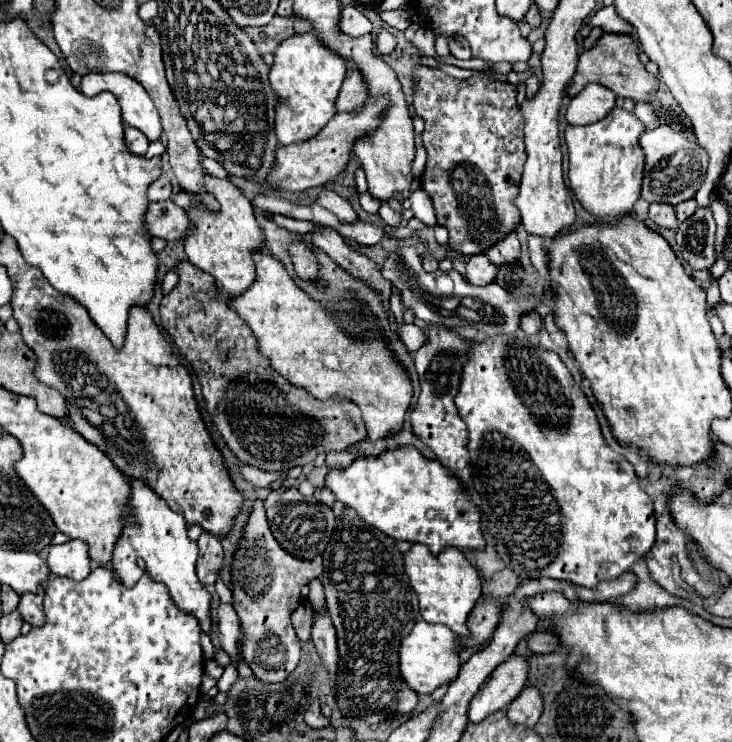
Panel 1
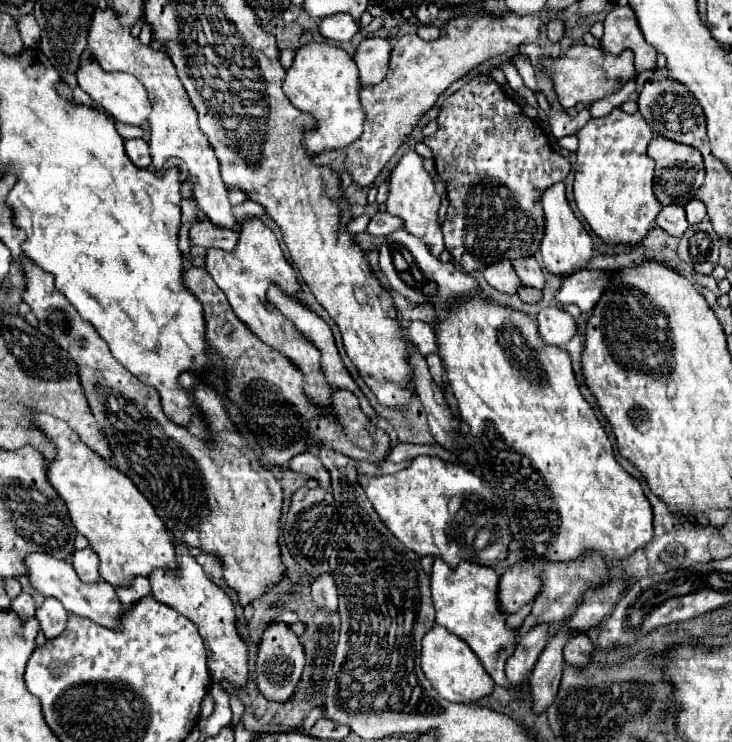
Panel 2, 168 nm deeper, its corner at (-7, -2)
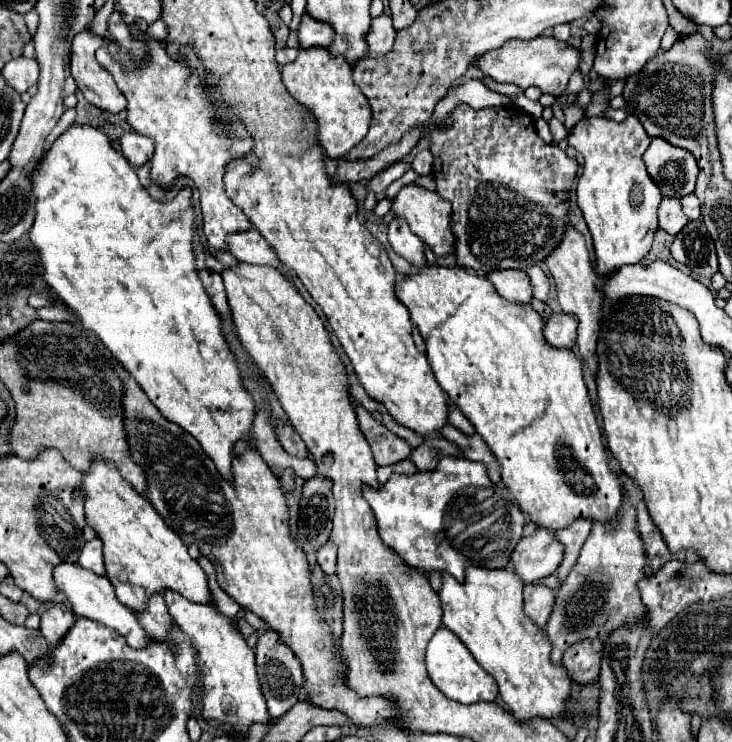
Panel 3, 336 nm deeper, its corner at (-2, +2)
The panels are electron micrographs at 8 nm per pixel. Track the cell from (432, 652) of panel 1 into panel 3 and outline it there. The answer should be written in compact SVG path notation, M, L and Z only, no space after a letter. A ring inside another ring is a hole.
M440 627L426 649L426 667L432 683L448 697L458 703L478 703L478 701L494 701L498 695L498 685L494 685L494 677L490 677L476 661L470 657L470 651L450 633Z

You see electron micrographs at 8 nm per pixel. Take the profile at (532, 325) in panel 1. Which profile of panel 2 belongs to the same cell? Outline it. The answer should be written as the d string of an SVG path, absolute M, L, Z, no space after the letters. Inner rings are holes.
M545 307L537 315L539 333L549 345L565 345L577 333L577 321L559 307Z

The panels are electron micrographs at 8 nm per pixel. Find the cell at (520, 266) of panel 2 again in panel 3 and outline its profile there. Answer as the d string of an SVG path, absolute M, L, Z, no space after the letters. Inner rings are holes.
M532 265L530 269L526 269L526 275L530 279L534 297L540 299L540 301L546 301L548 299L548 287L550 287L550 283L548 283L548 277L544 275L544 271L538 265Z

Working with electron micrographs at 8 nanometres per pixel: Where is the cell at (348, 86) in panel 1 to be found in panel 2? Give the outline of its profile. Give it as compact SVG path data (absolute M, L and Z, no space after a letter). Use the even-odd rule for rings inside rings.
M369 37L361 41L353 57L359 69L361 85L375 85L383 81L389 69L391 49L393 49L393 43L387 37Z

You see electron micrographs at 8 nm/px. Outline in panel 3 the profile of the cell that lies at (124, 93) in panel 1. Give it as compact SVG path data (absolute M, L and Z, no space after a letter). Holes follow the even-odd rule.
M82 31L72 41L72 77L86 101L108 113L126 111L126 95L118 89L114 77L96 61L94 53L104 45L104 37L96 37L90 31Z

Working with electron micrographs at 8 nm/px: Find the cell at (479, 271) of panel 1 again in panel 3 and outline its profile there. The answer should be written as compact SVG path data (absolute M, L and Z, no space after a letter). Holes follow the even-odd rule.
M500 269L488 275L490 283L496 287L498 295L512 303L530 303L532 289L524 271L518 269Z

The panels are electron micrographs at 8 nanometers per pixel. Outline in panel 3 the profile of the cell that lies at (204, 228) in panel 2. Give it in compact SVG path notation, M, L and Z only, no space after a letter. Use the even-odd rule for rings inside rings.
M256 229L226 235L226 247L242 263L280 267L276 253L270 249L266 239Z

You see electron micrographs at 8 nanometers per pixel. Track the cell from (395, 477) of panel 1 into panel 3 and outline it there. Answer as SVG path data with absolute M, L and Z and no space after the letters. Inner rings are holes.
M446 455L440 459L434 471L416 471L412 475L394 473L378 489L364 485L362 491L376 515L378 533L386 545L390 545L408 565L420 569L422 573L448 571L458 581L464 579L464 569L470 565L488 569L506 567L514 545L522 537L522 525L526 521L512 495L502 485L494 485L488 479L486 467L464 457Z

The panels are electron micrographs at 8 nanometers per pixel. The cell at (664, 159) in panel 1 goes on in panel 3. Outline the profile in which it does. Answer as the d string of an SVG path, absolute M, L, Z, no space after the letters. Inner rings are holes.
M654 137L644 153L644 163L648 167L648 175L662 191L662 197L682 199L694 191L698 165L690 151L670 145L662 137Z

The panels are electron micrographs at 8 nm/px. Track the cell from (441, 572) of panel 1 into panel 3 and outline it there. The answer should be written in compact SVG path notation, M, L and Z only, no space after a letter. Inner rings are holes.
M470 567L466 569L464 581L454 581L450 573L442 573L442 587L438 591L442 603L442 625L458 635L458 639L468 647L478 665L490 673L500 689L500 697L510 707L518 721L530 717L562 717L564 701L570 695L570 677L562 665L550 663L550 641L544 631L540 631L524 613L522 613L522 587L524 583L508 567L504 569L484 569Z

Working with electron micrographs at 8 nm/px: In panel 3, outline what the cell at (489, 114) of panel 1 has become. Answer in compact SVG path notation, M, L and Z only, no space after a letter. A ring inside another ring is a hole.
M458 103L448 117L452 121L448 127L438 127L438 129L430 131L430 143L432 143L430 151L434 155L432 175L434 175L434 181L438 187L436 193L442 199L448 199L452 203L452 227L450 229L454 233L454 255L456 255L458 265L466 267L466 269L476 269L476 271L472 271L476 275L488 275L490 271L496 271L496 269L526 269L530 265L540 263L562 241L564 225L568 221L568 197L570 197L568 191L572 189L572 181L574 181L576 171L578 171L576 159L570 159L556 143L554 143L554 147L544 143L542 137L536 133L534 119L530 115L526 115L516 105L508 105L504 109L502 107L486 107L486 109L476 111L466 103Z

